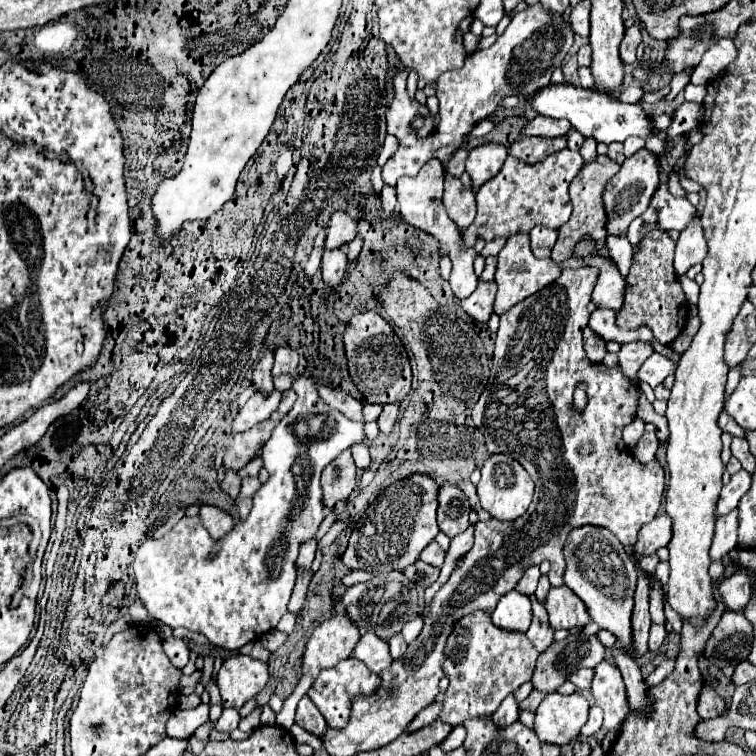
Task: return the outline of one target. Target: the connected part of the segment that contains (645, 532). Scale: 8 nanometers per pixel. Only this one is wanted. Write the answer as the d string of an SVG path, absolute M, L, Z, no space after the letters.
M667 514L657 516L653 522L639 530L639 538L633 546L633 554L653 554L671 540L671 520Z

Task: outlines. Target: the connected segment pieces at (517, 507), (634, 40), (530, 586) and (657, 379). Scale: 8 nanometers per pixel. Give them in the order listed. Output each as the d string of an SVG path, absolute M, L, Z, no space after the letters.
M493 454L491 458L485 460L483 468L481 468L481 480L477 484L477 494L479 494L479 502L481 508L487 510L495 520L501 522L511 522L521 518L533 498L533 480L529 478L529 474L523 470L523 466L519 462L515 462L513 458L505 456L505 454Z
M631 26L629 30L625 30L625 38L621 42L621 60L625 64L633 64L635 62L635 50L641 44L641 30L637 26Z
M531 566L531 568L527 568L527 570L525 570L525 574L523 574L523 578L517 582L515 590L519 590L521 594L527 594L527 596L529 596L529 594L533 594L533 592L535 592L535 588L537 588L539 576L541 576L539 566Z
M655 352L653 356L647 358L647 362L641 366L639 370L639 380L641 382L647 382L651 388L657 388L659 384L663 384L663 380L667 376L671 376L677 368L677 362L671 360L669 356L665 354L659 354Z

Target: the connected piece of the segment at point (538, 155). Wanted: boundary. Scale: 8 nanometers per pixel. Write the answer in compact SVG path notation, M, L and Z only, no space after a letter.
M525 136L509 146L509 154L523 162L541 162L549 154L565 148L565 136L561 138L543 138L543 136Z

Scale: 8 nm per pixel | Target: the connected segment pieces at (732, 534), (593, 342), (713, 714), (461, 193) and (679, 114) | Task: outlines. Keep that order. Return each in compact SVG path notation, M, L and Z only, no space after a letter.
M731 510L725 518L717 518L715 538L711 546L711 558L721 560L727 552L737 546L737 528L739 528L739 510Z
M587 328L587 330L583 332L583 342L585 342L585 352L587 352L587 356L591 358L591 362L601 364L603 356L607 354L607 350L605 350L605 340L603 340L599 334L595 334L591 328Z
M703 688L701 696L699 696L699 702L697 702L697 712L701 714L703 720L717 718L725 712L725 700L717 692Z
M445 176L443 206L449 218L459 226L459 230L465 230L475 218L475 192L463 188L459 178Z
M683 102L673 114L671 126L667 130L667 138L673 138L673 142L675 142L681 134L697 128L699 124L701 124L701 106L693 104L693 102Z

